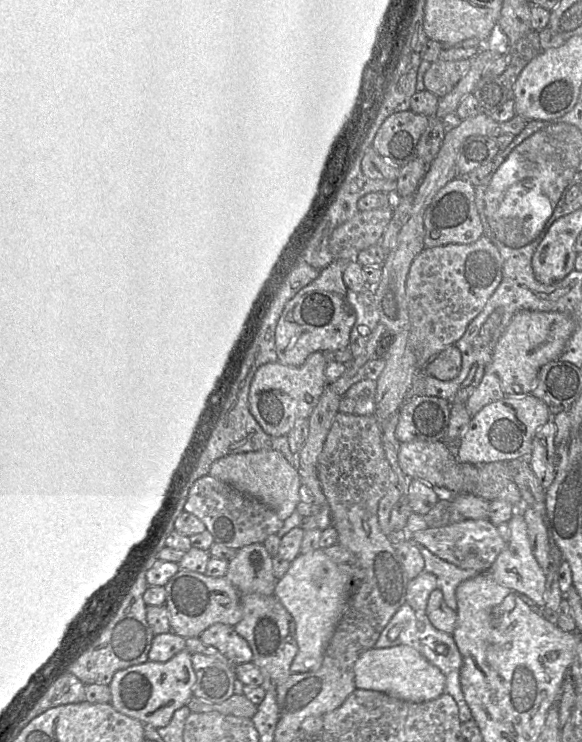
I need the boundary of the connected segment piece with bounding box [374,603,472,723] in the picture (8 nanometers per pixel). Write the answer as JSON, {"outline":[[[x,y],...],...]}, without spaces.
{"outline":[[[404,603],[383,629],[374,648],[381,649],[399,645],[414,648],[422,654],[427,661],[440,669],[446,680],[444,694],[452,696],[455,700],[459,710],[458,716],[460,722],[465,723],[471,720],[472,713],[464,698],[460,684],[460,671],[463,659],[452,635],[437,630],[426,616],[426,613],[417,613],[408,603]]]}

